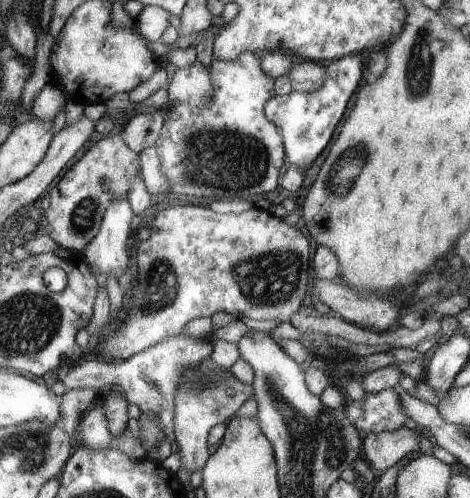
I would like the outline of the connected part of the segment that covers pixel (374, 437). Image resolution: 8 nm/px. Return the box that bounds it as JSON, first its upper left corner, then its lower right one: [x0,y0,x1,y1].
[363,427,432,470]

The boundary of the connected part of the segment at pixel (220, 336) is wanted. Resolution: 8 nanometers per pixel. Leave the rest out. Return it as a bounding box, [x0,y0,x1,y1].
[54,318,249,440]

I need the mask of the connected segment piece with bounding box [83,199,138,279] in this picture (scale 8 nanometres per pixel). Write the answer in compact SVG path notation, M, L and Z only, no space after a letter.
M114 199L104 216L100 233L84 248L83 254L91 265L97 264L101 273L111 273L117 279L129 268L129 250L127 240L138 225L135 223L135 211L126 199Z

